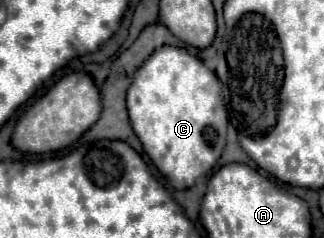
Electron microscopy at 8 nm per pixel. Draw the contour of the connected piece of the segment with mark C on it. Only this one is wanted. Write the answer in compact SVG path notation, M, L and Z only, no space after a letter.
M162 46L156 50L136 72L134 82L128 88L126 102L134 134L140 138L144 152L150 156L154 166L172 182L174 188L192 188L194 182L210 172L218 158L222 156L228 128L228 114L224 100L220 96L220 82L212 70L204 66L202 60L188 54L184 48Z

